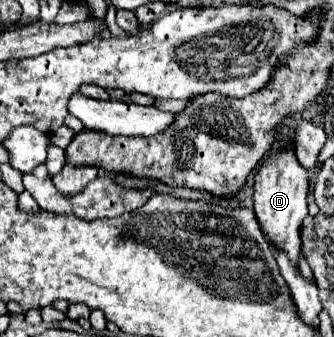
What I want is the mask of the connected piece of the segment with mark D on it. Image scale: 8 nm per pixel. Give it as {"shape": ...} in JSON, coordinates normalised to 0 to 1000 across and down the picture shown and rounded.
{"shape":[[[874,439],[838,445],[796,469],[760,522],[760,635],[784,671],[784,688],[844,736],[886,783],[898,760],[898,665],[922,641],[922,510],[886,475]]]}

